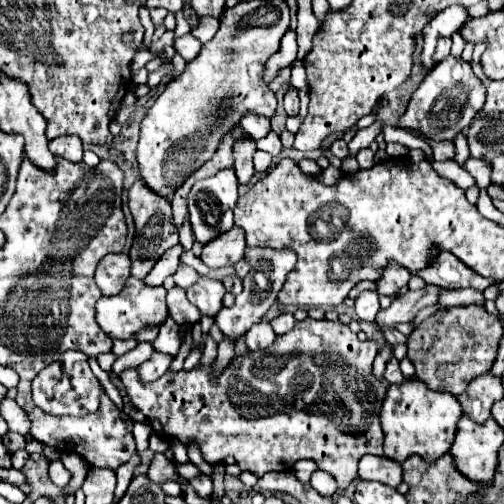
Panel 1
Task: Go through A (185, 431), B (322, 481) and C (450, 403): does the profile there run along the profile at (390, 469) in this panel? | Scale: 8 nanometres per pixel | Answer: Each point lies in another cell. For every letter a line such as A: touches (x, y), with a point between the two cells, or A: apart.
A: touches (363, 456)
B: apart
C: touches (391, 459)

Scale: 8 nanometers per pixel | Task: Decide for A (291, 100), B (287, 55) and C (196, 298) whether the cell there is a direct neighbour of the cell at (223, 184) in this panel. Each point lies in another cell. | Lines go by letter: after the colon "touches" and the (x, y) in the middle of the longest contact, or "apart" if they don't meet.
A: apart
B: apart
C: apart

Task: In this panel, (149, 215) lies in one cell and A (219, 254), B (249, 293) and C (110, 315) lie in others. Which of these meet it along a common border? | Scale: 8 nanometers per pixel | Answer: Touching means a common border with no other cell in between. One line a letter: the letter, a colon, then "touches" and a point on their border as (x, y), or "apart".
A: apart
B: apart
C: touches (136, 277)

